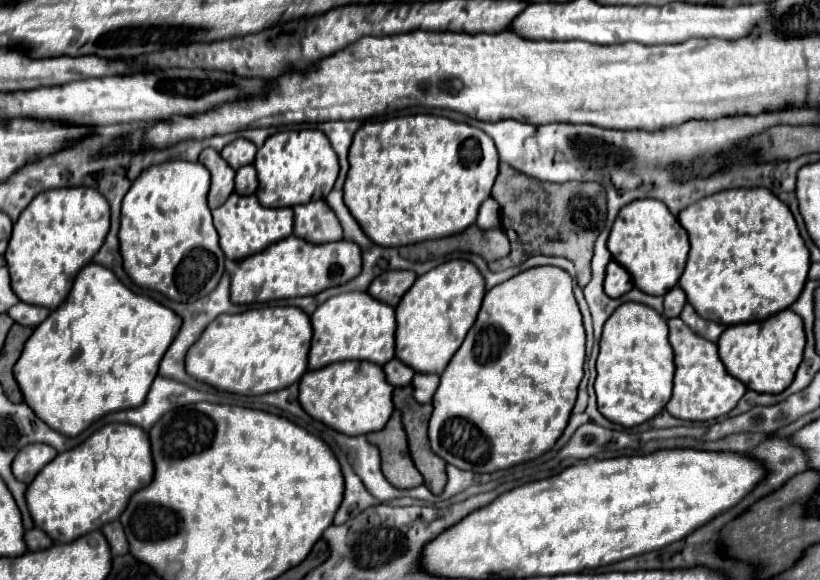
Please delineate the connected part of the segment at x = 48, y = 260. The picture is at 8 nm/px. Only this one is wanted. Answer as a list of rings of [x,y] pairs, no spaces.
[[[61,187],[37,195],[37,199],[23,209],[23,215],[13,225],[13,235],[5,253],[5,259],[9,259],[11,287],[17,297],[21,301],[35,303],[47,309],[59,307],[67,297],[79,269],[85,267],[101,249],[109,231],[109,215],[111,209],[107,199],[103,199],[103,195],[99,195],[99,191],[95,191],[93,187]]]

